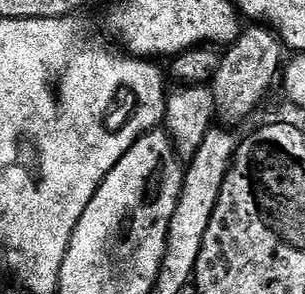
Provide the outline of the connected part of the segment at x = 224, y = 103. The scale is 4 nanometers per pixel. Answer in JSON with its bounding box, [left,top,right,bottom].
[209,23,285,121]

